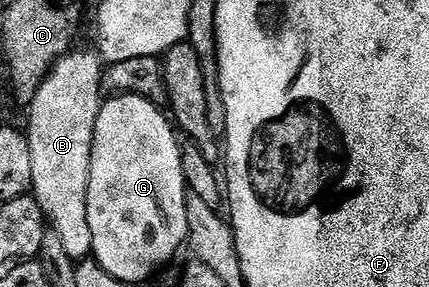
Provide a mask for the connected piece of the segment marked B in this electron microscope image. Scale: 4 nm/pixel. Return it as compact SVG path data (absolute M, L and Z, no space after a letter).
M69 51L52 66L48 78L38 87L36 96L30 102L32 110L28 113L28 129L26 136L30 143L30 159L32 160L32 187L42 212L50 222L51 232L62 239L62 247L66 255L74 262L81 262L92 257L92 236L90 235L90 219L88 218L88 184L90 183L90 167L92 166L92 144L96 120L102 104L102 62L95 52L76 53Z

